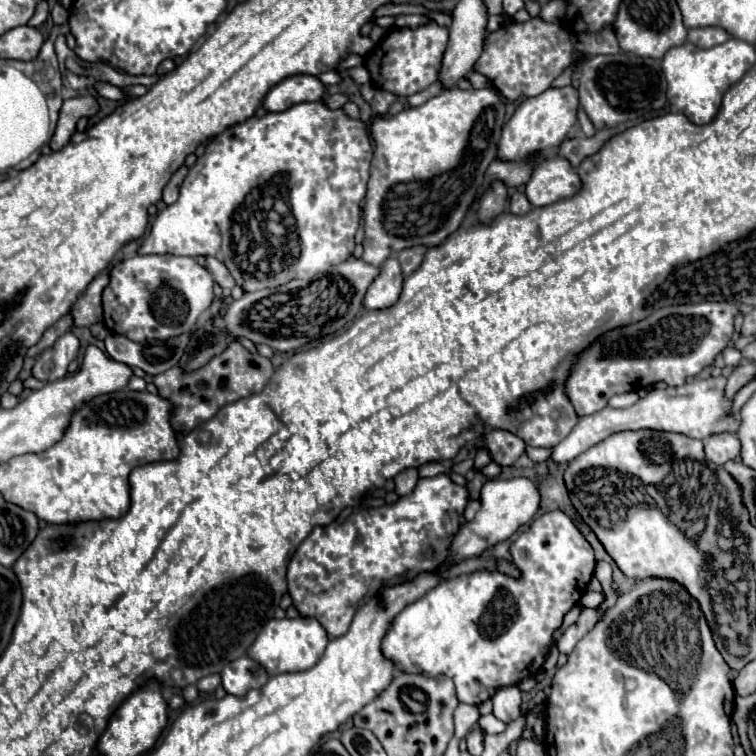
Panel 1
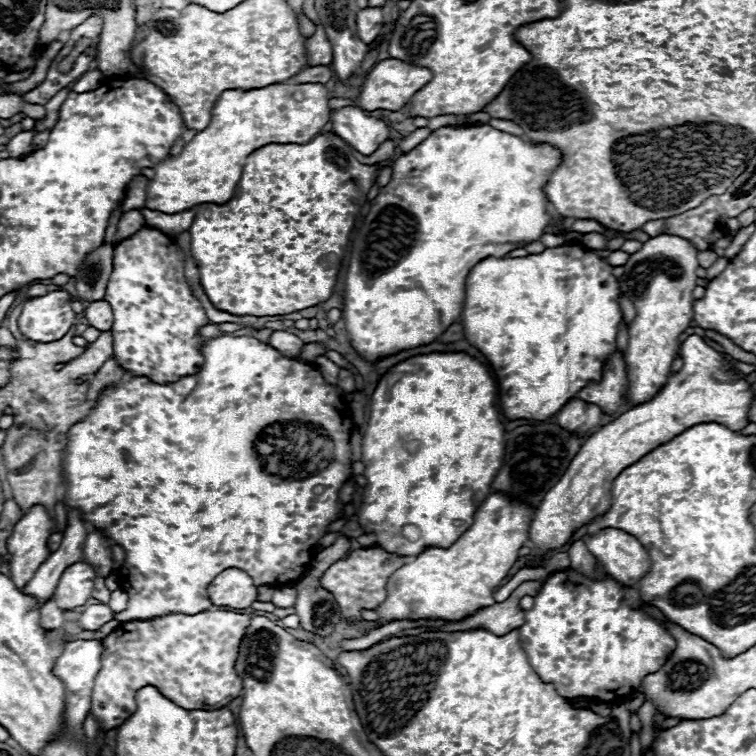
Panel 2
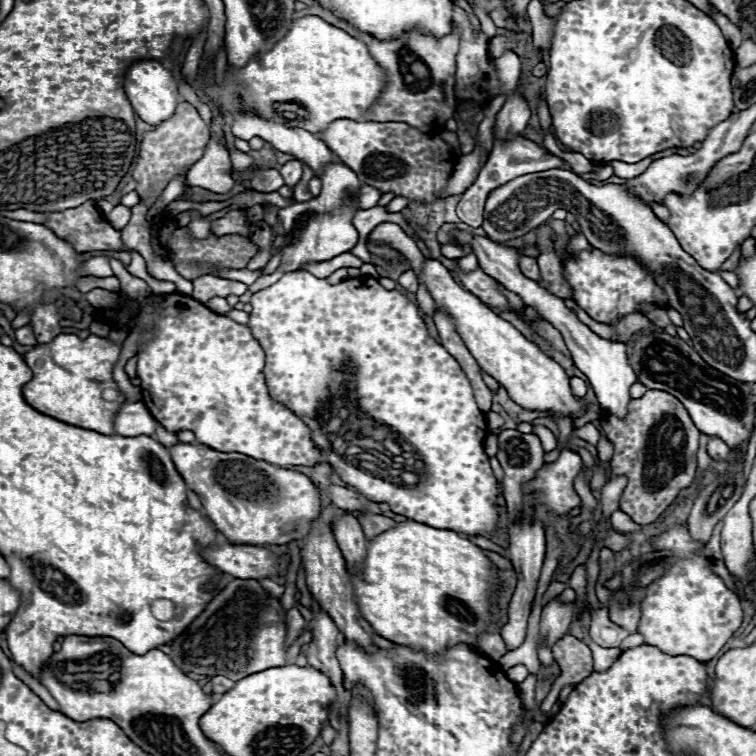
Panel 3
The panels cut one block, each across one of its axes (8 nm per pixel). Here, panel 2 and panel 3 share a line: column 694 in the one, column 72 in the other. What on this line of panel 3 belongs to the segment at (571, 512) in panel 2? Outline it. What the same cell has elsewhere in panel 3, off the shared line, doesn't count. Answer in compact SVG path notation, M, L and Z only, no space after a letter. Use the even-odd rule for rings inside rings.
M60 334L50 344L38 344L34 350L24 354L26 364L34 372L34 378L24 386L24 398L34 410L56 420L100 434L114 434L112 420L126 398L118 396L116 402L104 402L102 390L116 388L112 368L118 356L120 346L114 346L106 338L88 336L80 342L80 338L74 334Z

